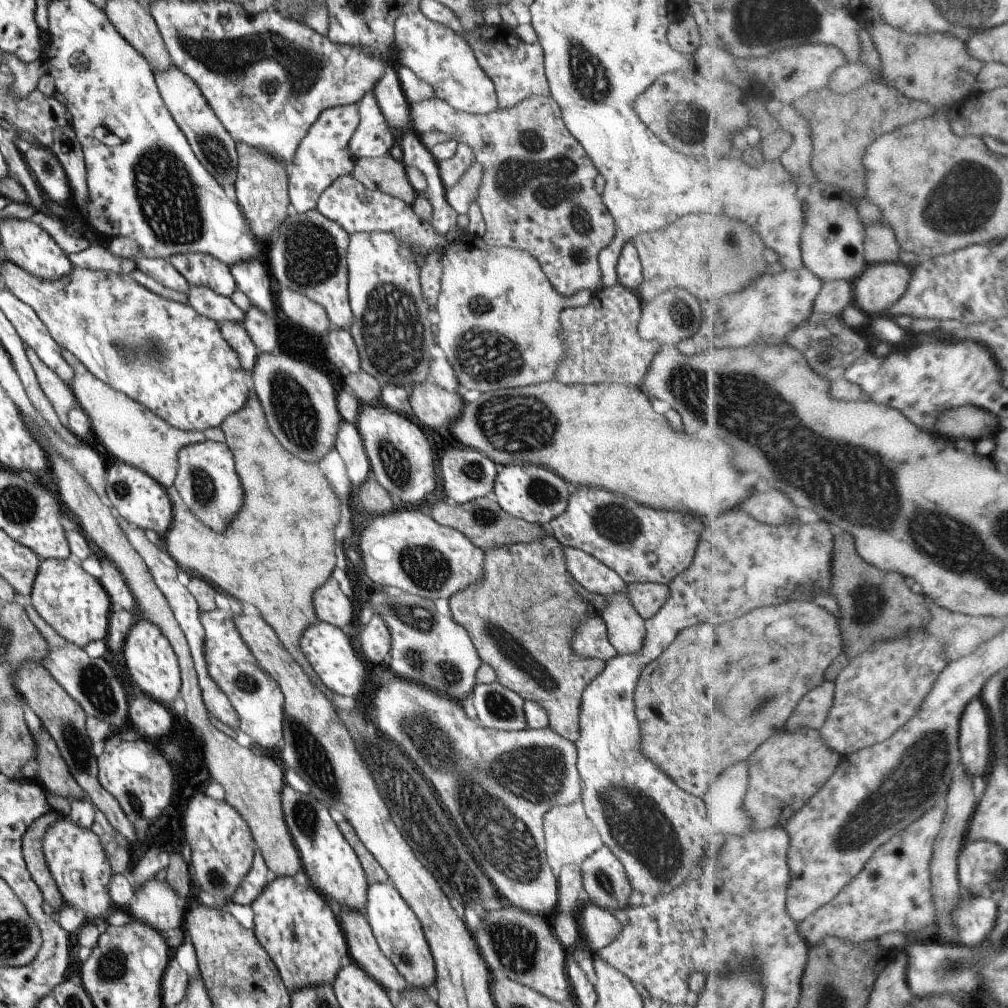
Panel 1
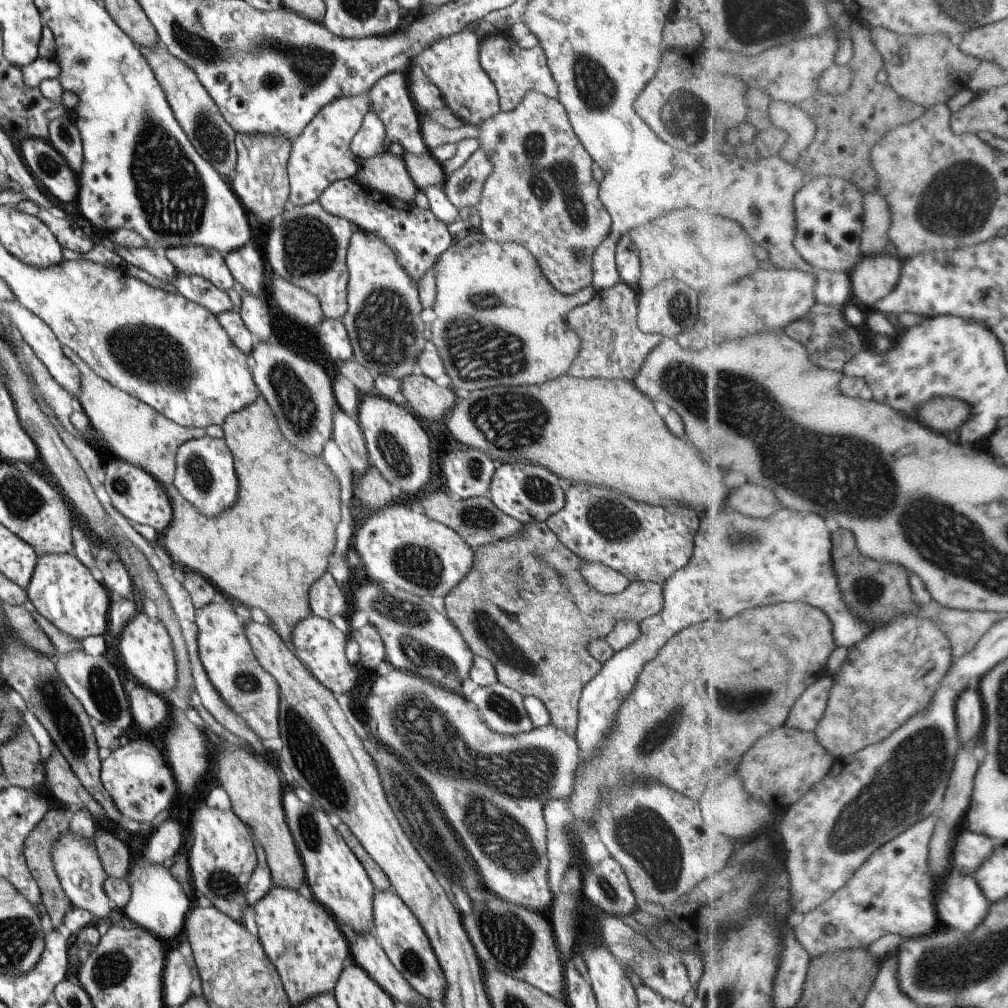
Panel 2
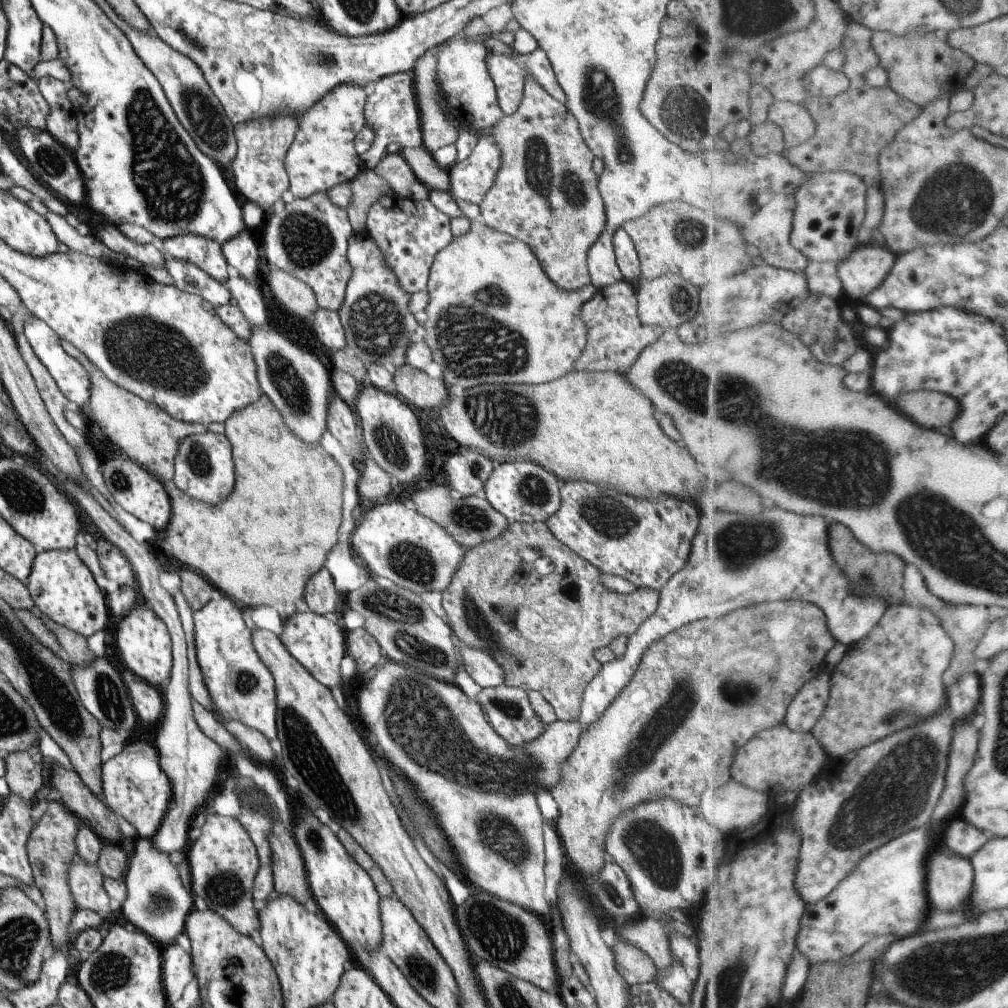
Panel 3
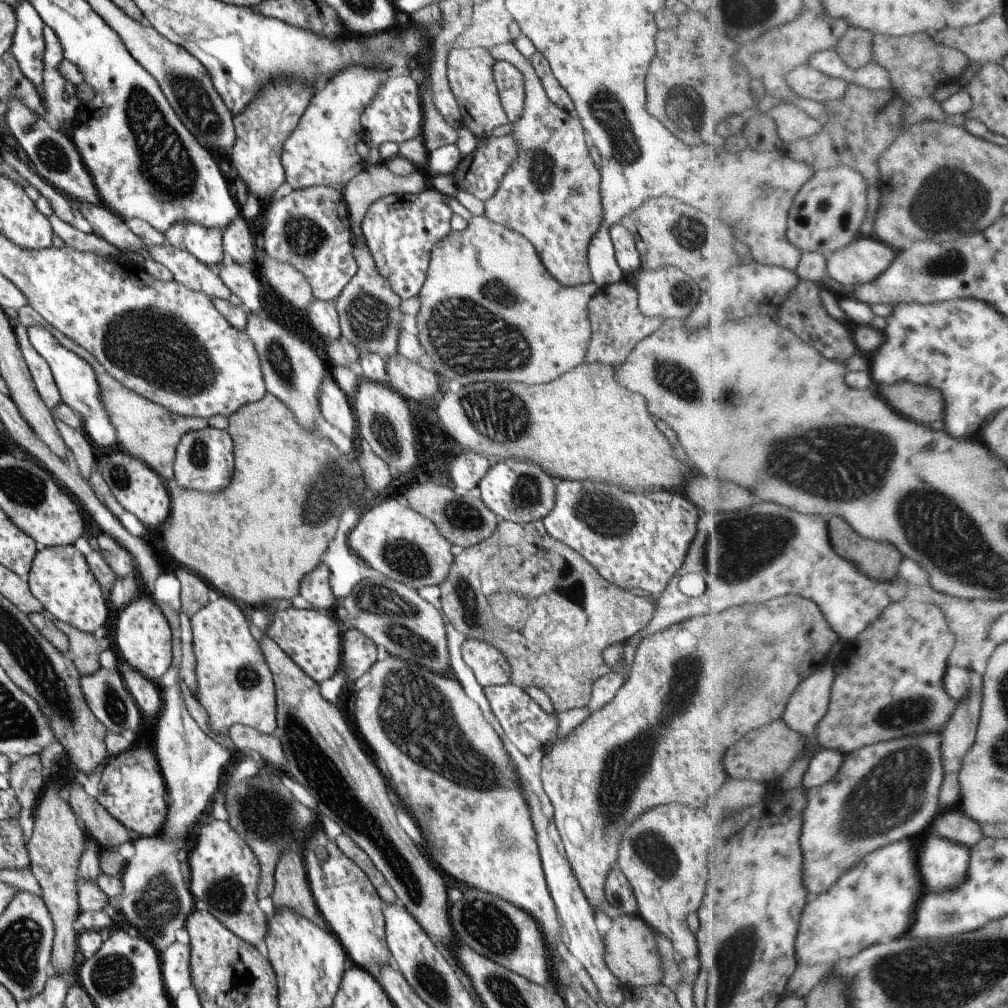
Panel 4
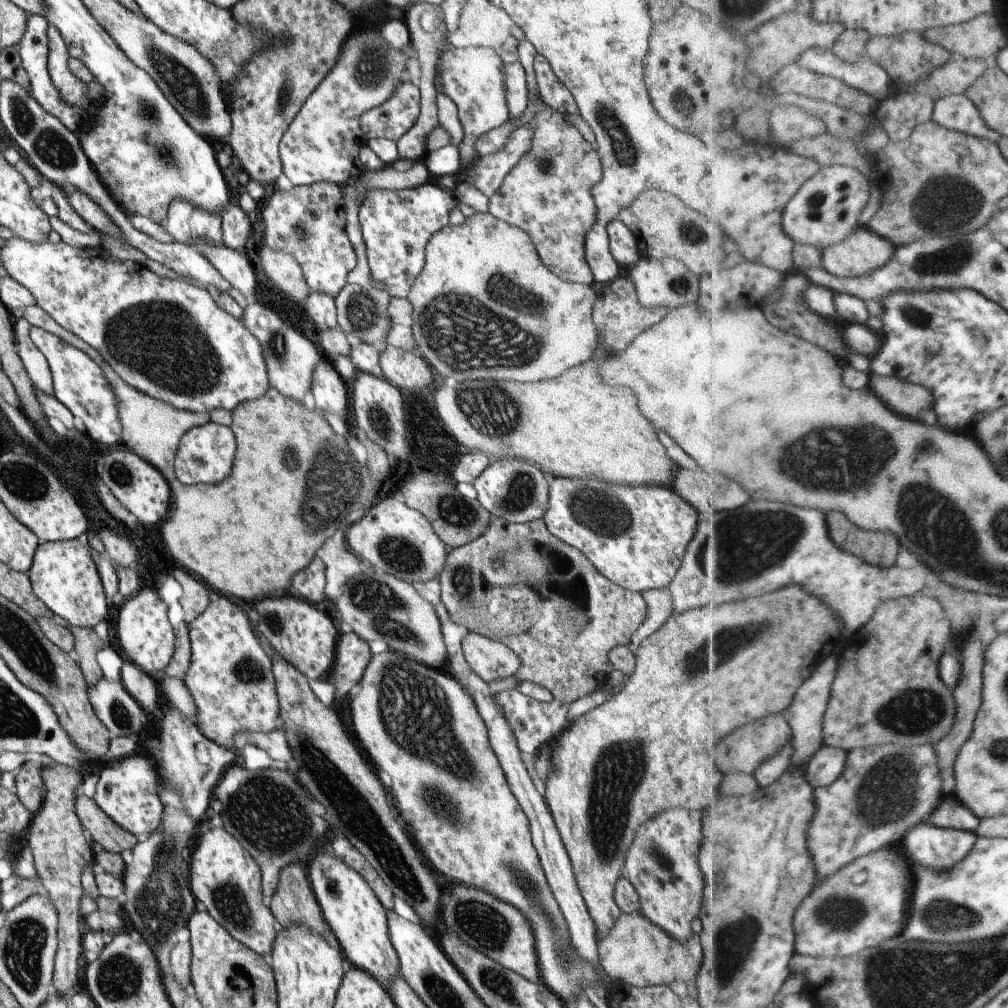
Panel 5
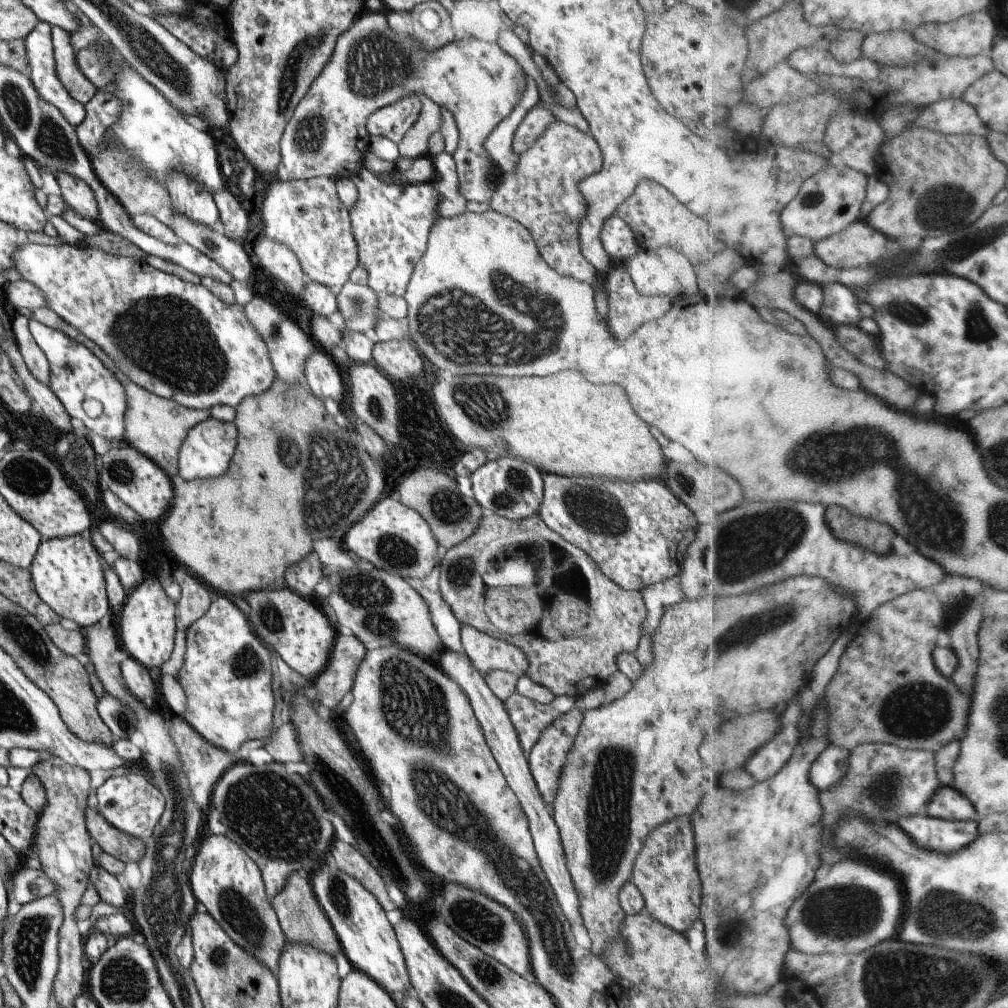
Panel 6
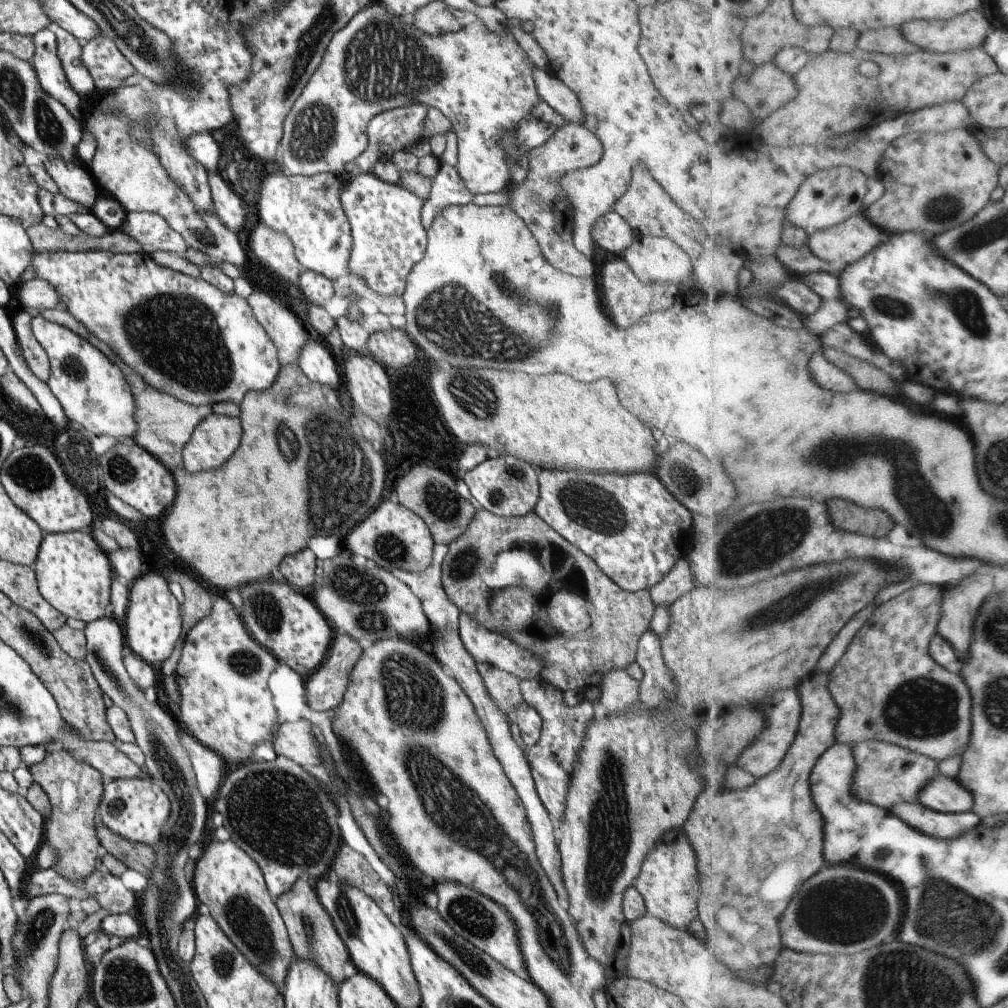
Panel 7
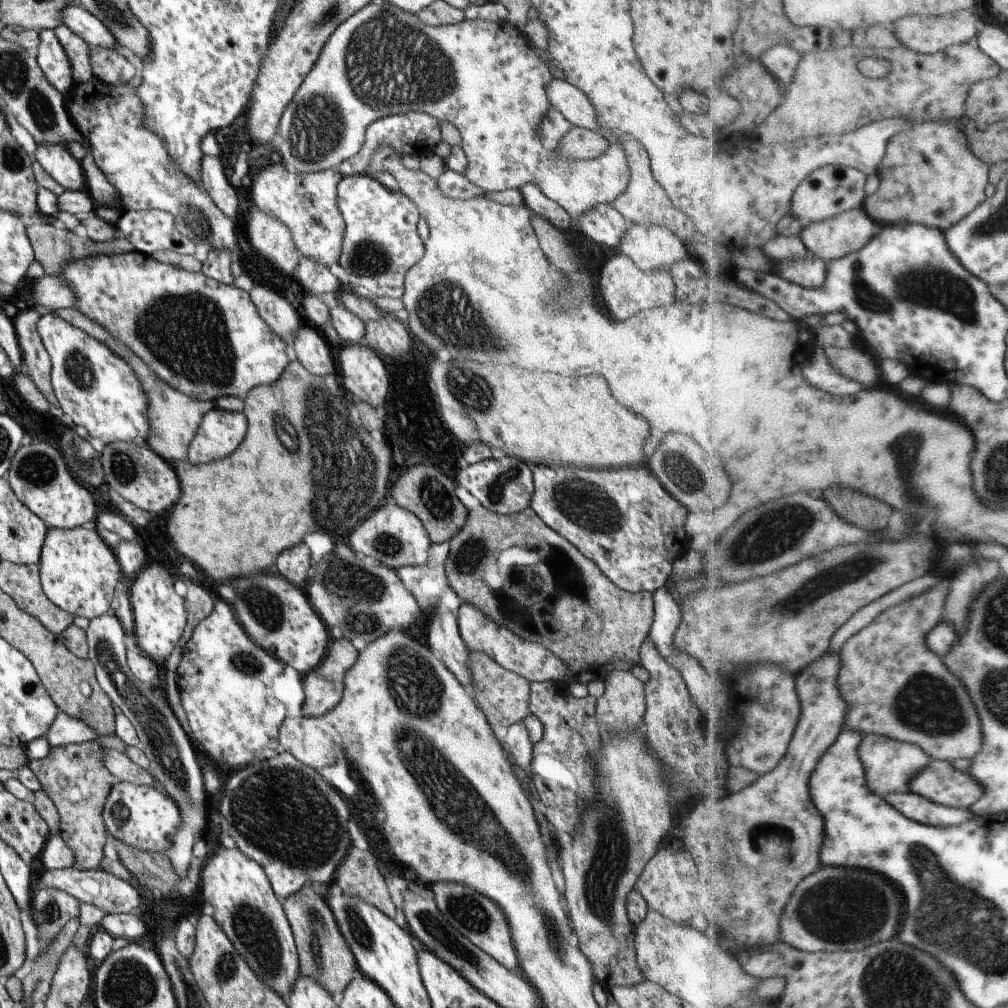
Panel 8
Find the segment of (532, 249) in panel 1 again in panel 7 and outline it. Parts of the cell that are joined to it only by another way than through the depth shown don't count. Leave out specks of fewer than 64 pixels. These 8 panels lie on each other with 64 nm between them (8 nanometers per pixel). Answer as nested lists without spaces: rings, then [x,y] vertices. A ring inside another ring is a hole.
[[[566,124],[560,127],[542,146],[534,147],[527,152],[526,164],[528,172],[526,182],[523,186],[518,186],[515,182],[506,189],[509,192],[509,202],[504,207],[510,207],[528,225],[532,234],[538,241],[540,250],[545,259],[559,271],[576,278],[592,278],[594,267],[593,262],[584,256],[573,241],[573,207],[571,201],[563,194],[559,185],[559,178],[564,173],[576,172],[578,169],[585,169],[590,165],[599,162],[603,155],[603,146],[600,139],[588,128],[588,126]]]

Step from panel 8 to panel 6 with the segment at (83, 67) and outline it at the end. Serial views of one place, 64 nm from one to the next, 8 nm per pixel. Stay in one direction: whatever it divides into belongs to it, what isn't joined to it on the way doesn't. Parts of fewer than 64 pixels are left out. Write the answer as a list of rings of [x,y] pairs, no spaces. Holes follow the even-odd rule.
[[[51,25],[51,37],[59,81],[76,100],[83,104],[87,103],[97,88],[79,69],[77,52],[72,46],[69,32],[59,26]]]

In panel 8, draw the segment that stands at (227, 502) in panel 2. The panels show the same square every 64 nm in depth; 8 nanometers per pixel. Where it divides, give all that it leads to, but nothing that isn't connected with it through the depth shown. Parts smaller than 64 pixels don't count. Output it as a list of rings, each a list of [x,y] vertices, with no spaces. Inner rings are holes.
[[[210,409],[190,443],[188,460],[193,465],[199,465],[228,456],[244,440],[247,428],[244,411]]]

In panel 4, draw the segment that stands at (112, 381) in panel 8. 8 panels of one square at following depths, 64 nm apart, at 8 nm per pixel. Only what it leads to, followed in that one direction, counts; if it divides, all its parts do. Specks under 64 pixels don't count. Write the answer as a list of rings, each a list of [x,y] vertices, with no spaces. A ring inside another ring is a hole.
[[[28,324],[26,332],[36,352],[48,364],[58,392],[62,396],[62,403],[82,418],[84,433],[91,443],[95,443],[98,447],[117,444],[116,430],[114,430],[114,426],[110,422],[110,416],[108,416],[108,412],[102,404],[100,388],[98,382],[96,382],[96,372],[92,370],[92,366],[86,360],[82,360],[78,354],[74,354],[72,350],[66,350],[64,346],[60,345],[56,336],[48,328],[44,328],[44,326],[33,327]]]

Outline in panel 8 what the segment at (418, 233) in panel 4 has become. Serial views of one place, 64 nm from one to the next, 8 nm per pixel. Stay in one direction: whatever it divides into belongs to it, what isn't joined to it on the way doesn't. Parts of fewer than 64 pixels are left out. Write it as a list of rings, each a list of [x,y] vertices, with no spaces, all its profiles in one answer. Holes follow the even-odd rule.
[[[365,173],[343,176],[337,184],[337,205],[345,222],[339,264],[348,276],[348,286],[359,294],[403,298],[405,276],[425,253],[416,228],[420,210],[406,196],[389,191]]]

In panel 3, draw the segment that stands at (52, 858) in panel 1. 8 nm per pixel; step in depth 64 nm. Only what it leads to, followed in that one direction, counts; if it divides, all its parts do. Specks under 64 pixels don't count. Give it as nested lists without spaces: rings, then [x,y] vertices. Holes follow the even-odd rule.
[[[78,850],[68,866],[68,888],[77,909],[96,912],[105,921],[112,914],[110,898],[104,891],[104,876],[97,864],[86,862]]]

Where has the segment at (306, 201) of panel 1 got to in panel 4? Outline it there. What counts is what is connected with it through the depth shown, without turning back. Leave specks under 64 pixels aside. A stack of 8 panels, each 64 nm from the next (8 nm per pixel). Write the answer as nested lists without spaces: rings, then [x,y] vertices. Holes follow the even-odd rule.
[[[348,66],[348,70],[336,74],[328,84],[318,89],[296,130],[284,142],[282,167],[293,190],[330,186],[342,192],[348,182],[366,167],[356,150],[356,144],[365,137],[361,117],[368,102],[376,98],[380,80],[386,76],[382,70],[360,70],[360,66]]]

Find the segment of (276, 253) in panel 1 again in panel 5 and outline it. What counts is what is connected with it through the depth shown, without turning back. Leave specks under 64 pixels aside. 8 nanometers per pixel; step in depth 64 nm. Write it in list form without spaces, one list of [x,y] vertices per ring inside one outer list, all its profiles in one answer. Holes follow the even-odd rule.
[[[320,181],[294,185],[291,190],[276,190],[268,198],[262,212],[264,233],[262,243],[274,252],[293,254],[302,267],[311,291],[336,296],[347,285],[348,272],[356,266],[356,252],[346,231],[346,212],[337,184]]]

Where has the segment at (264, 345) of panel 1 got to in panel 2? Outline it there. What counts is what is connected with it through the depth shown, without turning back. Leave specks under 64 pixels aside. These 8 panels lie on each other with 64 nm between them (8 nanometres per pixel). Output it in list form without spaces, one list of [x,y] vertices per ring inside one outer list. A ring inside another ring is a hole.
[[[241,289],[242,307],[239,308],[244,326],[250,330],[256,341],[271,342],[274,339],[272,322],[267,303],[260,297],[252,296],[250,292]]]

